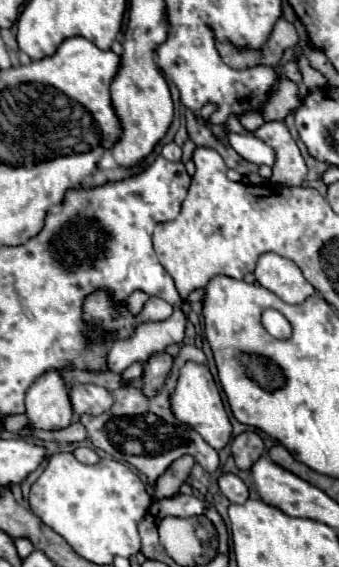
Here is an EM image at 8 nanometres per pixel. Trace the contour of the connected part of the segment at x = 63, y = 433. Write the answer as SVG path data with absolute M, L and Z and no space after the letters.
M73 422L63 430L53 430L53 432L45 432L45 430L33 430L29 432L31 438L37 440L55 440L55 442L81 442L87 438L87 432L83 428L81 422Z

